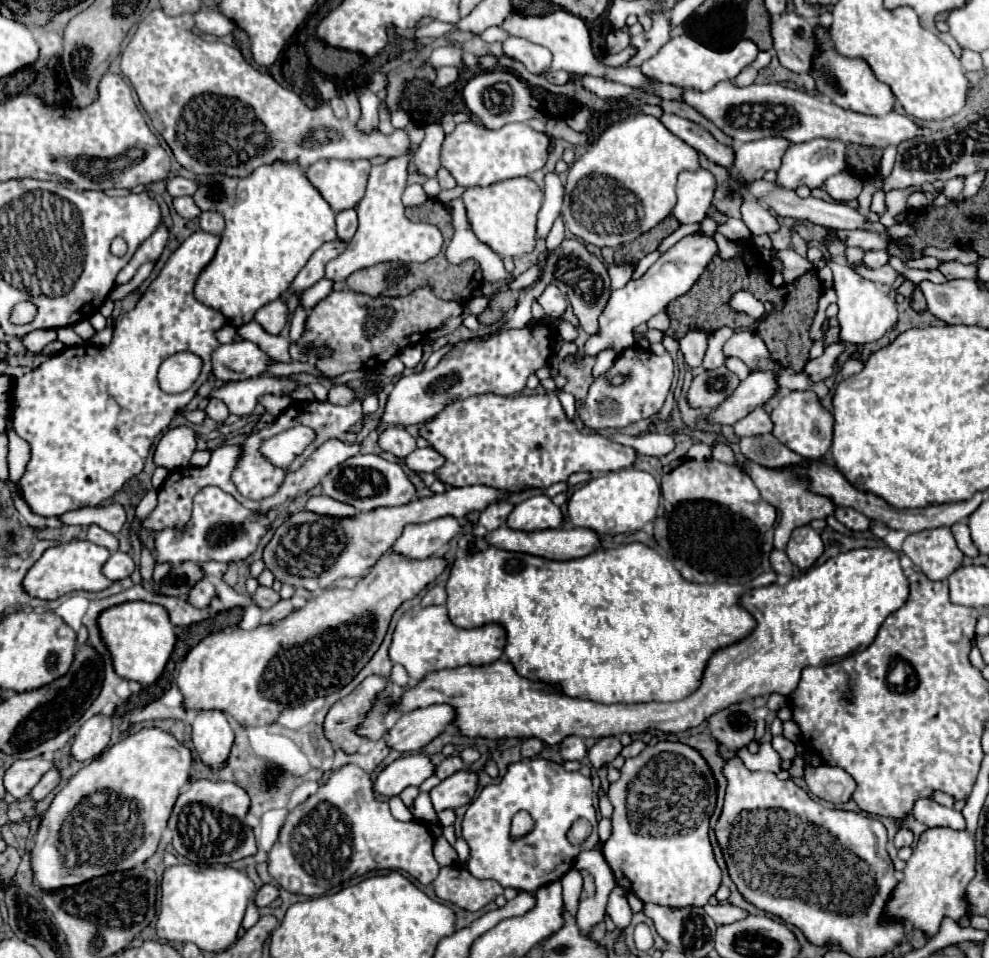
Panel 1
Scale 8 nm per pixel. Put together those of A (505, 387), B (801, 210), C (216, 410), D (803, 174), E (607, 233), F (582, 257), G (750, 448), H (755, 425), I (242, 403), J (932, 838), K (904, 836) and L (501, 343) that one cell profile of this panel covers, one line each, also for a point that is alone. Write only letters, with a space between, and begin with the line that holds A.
A L
B
C
D
E
F
G
H
I
J
K

